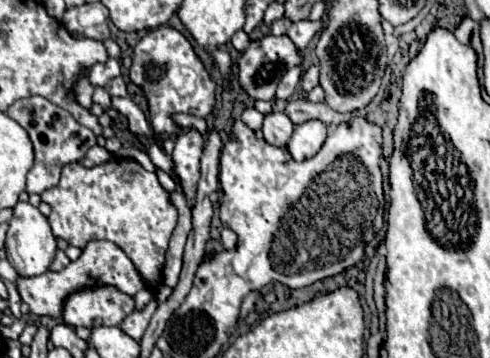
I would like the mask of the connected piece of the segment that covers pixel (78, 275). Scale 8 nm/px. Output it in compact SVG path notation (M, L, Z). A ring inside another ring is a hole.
M108 240L88 242L82 248L80 258L74 260L74 262L70 262L62 272L48 270L48 272L40 274L40 276L34 276L34 278L18 278L16 284L18 284L20 298L28 304L28 308L30 308L32 314L36 314L36 316L52 316L52 318L58 318L62 314L64 302L66 302L66 298L70 294L86 290L86 288L114 286L114 288L118 288L120 292L124 292L124 294L128 294L132 298L134 298L134 294L138 290L146 288L146 282L138 274L138 270L132 264L132 260L118 246L114 246Z

